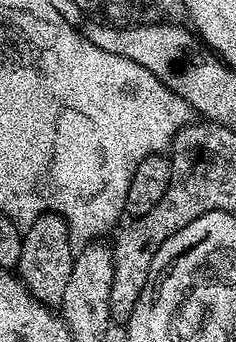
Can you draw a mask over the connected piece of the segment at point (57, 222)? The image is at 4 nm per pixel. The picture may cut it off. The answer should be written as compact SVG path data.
M45 213L24 230L16 272L25 284L25 290L36 301L40 301L43 305L57 307L60 306L63 291L67 288L67 279L71 275L74 256L75 245L71 240L69 224L58 213Z

